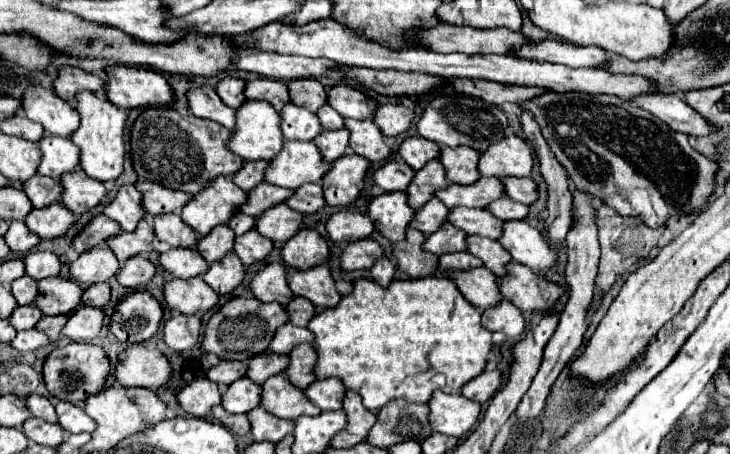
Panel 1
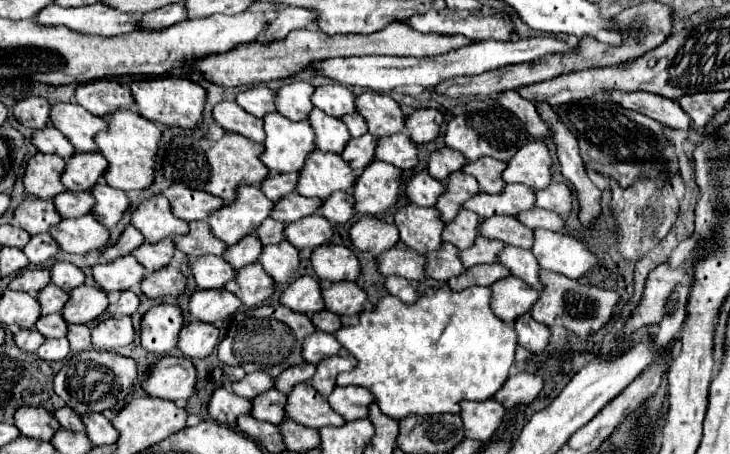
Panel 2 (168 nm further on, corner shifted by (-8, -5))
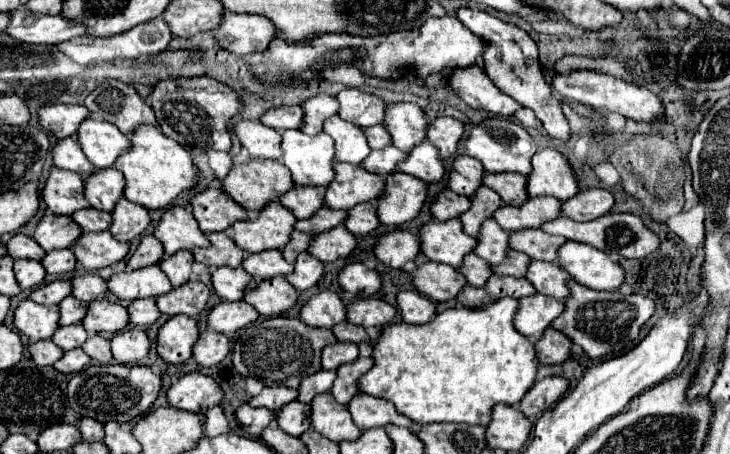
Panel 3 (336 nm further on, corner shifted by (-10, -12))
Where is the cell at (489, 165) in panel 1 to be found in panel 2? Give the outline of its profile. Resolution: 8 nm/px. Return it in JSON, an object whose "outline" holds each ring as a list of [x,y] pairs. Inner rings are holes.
{"outline":[[[544,141],[526,143],[510,161],[502,173],[506,183],[524,183],[534,189],[544,189],[552,183],[552,155]]]}

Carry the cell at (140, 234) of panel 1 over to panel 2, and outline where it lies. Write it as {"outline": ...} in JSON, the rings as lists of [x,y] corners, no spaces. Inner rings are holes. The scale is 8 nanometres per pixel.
{"outline":[[[164,239],[160,243],[144,243],[138,249],[132,251],[132,255],[146,267],[148,273],[154,273],[156,269],[162,269],[170,265],[172,255],[174,255],[174,241]]]}

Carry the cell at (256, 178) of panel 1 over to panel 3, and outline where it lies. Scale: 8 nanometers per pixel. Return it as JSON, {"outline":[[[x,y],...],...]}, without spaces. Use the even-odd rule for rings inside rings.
{"outline":[[[296,186],[280,196],[280,202],[300,220],[312,216],[318,208],[322,208],[324,188],[318,186]]]}

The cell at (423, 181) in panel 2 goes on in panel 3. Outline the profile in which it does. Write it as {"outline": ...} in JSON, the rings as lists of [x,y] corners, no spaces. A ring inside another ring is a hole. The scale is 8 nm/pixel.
{"outline":[[[442,190],[432,206],[430,206],[430,212],[432,212],[432,218],[438,220],[438,222],[446,222],[450,218],[458,218],[462,212],[466,212],[470,208],[470,198],[466,196],[458,196],[456,192],[450,192],[450,190]]]}

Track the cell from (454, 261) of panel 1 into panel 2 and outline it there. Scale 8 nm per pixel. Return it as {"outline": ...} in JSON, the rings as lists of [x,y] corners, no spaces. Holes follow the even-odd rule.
{"outline":[[[494,263],[494,265],[476,265],[476,267],[470,267],[466,269],[466,273],[462,273],[460,277],[452,277],[448,279],[448,285],[452,291],[460,291],[460,289],[468,289],[472,285],[492,285],[504,277],[510,277],[512,273],[500,265],[500,263]]]}

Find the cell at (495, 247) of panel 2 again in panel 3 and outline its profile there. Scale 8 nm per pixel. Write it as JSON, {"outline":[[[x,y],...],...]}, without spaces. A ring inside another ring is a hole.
{"outline":[[[508,250],[506,260],[500,262],[500,264],[494,264],[492,272],[494,274],[504,274],[504,276],[514,276],[514,278],[524,278],[528,262],[530,262],[530,256],[526,256],[524,252]]]}

